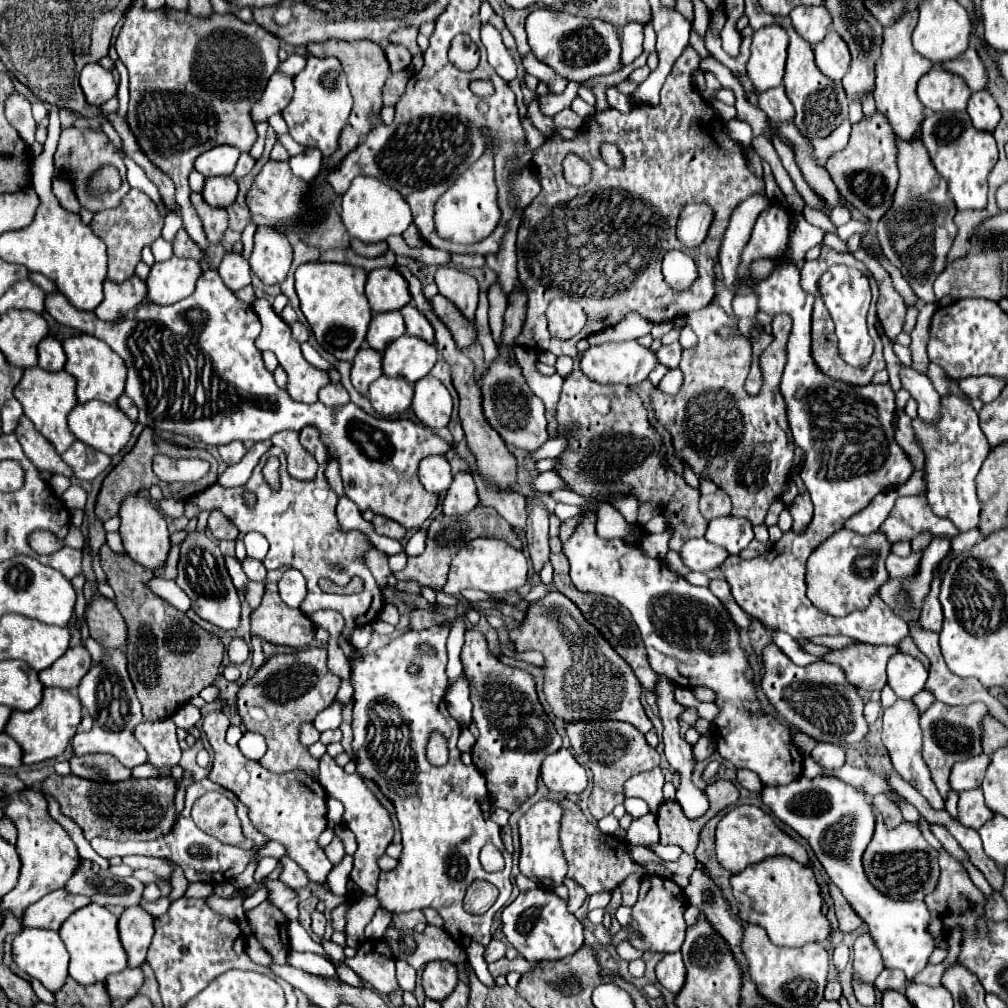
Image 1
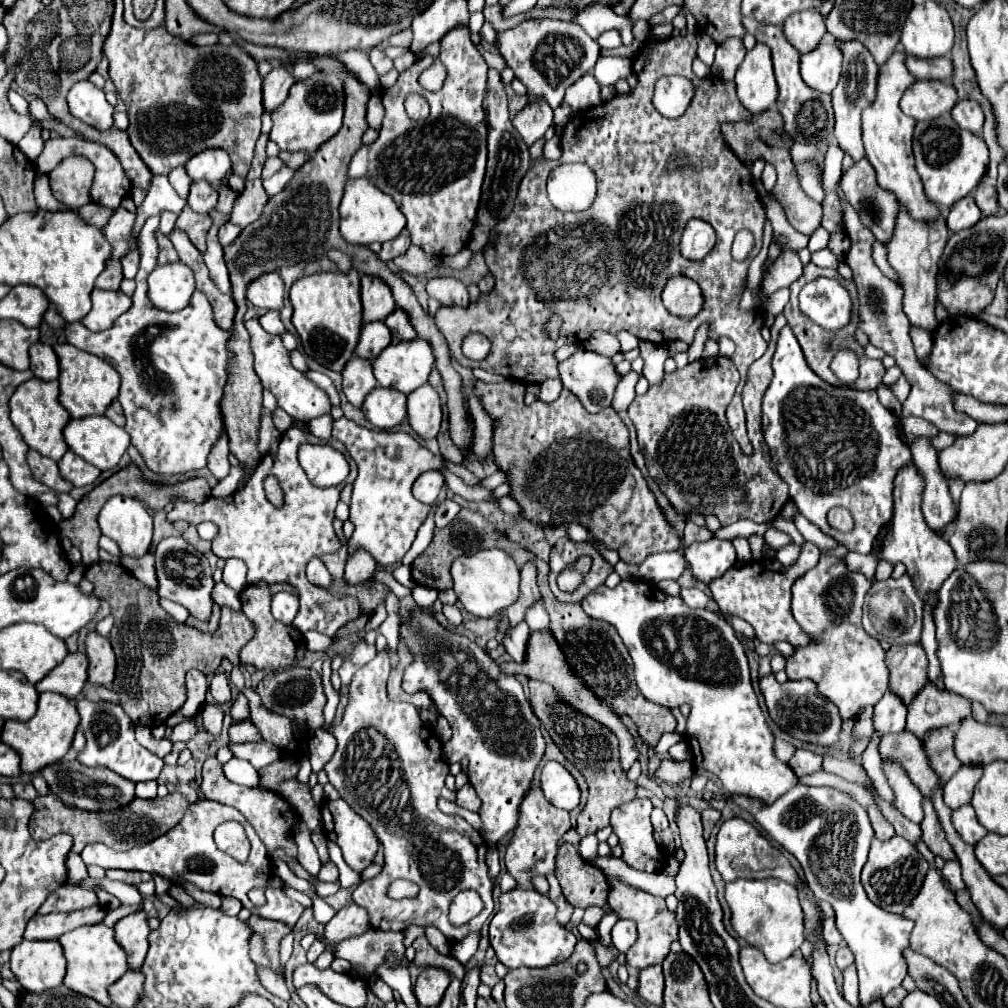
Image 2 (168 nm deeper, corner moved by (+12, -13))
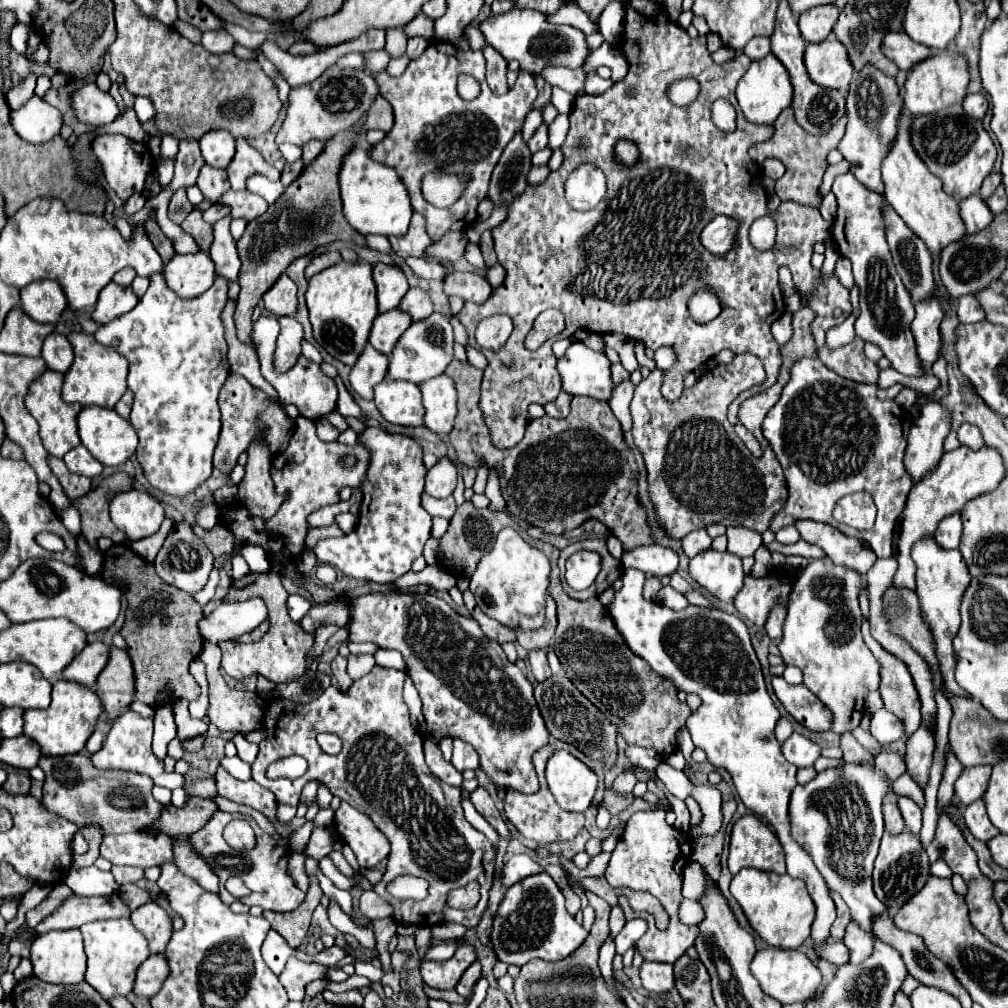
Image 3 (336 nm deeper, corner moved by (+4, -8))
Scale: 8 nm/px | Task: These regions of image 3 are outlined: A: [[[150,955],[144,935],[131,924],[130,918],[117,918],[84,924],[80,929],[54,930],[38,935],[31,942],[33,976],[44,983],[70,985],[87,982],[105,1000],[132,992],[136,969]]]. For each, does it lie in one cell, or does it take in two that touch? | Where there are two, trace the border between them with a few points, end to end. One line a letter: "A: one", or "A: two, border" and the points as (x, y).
A: two, border (80, 929), (85, 953), (84, 981)

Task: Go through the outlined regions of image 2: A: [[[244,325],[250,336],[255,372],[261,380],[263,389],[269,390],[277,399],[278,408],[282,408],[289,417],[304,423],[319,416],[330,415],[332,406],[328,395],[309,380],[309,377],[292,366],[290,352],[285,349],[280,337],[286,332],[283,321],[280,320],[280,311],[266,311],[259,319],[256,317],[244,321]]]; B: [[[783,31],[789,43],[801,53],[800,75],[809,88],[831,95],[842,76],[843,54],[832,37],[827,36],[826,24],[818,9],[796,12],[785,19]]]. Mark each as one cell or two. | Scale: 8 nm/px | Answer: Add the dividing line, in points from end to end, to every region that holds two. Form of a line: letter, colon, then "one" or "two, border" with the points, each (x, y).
A: two, border (258, 319), (258, 322), (266, 331), (279, 336)
B: two, border (826, 36), (815, 47), (801, 54)

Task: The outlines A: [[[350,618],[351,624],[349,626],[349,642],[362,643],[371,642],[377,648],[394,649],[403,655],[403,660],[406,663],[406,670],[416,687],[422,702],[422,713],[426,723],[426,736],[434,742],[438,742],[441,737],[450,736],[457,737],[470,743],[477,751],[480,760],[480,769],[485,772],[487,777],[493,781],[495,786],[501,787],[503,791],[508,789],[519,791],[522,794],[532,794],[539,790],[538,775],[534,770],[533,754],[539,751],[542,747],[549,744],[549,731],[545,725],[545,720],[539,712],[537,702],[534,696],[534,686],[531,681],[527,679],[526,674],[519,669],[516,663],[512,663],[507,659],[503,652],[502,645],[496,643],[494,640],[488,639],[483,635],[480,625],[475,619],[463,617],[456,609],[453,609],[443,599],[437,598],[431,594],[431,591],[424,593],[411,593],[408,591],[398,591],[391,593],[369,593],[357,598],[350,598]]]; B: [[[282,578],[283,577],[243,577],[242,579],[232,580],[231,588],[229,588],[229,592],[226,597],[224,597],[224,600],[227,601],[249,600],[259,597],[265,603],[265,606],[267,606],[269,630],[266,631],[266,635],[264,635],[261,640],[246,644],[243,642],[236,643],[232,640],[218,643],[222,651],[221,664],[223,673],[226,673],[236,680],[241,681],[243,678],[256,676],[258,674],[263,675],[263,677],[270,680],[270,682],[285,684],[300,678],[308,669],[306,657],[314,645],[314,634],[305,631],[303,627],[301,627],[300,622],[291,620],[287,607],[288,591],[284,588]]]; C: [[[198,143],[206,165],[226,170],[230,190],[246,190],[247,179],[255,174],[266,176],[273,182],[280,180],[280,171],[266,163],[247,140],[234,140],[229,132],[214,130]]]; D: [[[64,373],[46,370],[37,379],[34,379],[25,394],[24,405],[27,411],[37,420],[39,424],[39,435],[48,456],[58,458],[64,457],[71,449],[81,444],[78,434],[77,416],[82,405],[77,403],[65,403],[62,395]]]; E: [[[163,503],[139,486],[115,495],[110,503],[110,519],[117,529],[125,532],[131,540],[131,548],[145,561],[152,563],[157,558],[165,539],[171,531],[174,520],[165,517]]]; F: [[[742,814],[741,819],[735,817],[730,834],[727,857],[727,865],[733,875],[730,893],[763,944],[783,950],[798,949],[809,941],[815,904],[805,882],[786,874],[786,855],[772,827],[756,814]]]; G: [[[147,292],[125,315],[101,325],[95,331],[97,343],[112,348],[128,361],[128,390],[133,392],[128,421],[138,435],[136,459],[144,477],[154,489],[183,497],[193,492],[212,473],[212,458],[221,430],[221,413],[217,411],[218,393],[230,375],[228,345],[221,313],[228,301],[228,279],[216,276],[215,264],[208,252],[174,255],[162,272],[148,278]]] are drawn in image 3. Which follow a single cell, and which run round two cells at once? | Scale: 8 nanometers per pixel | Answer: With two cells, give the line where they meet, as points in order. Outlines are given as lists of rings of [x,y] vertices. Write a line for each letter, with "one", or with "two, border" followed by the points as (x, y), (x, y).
A: one
B: one
C: two, border (236, 140), (234, 154), (226, 169)
D: one
E: two, border (165, 517), (156, 532), (132, 542)
F: two, border (785, 874), (776, 874), (754, 867), (744, 867), (733, 876)
G: two, border (162, 272), (165, 283), (181, 298), (194, 297), (202, 293), (212, 285), (216, 276)

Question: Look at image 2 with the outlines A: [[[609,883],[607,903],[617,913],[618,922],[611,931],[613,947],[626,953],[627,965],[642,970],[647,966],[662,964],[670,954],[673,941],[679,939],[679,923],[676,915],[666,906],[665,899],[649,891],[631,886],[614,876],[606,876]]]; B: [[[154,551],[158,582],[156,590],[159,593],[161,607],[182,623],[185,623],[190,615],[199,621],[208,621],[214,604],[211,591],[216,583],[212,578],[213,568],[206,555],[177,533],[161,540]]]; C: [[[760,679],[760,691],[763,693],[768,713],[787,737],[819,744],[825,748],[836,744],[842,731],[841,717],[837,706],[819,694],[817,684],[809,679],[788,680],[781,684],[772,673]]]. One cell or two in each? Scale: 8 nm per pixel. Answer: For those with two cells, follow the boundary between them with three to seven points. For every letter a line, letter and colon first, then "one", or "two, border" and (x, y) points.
A: two, border (619, 919), (632, 919), (636, 923), (637, 939), (628, 948), (626, 953)
B: two, border (160, 599), (166, 598), (177, 601), (190, 614)
C: one

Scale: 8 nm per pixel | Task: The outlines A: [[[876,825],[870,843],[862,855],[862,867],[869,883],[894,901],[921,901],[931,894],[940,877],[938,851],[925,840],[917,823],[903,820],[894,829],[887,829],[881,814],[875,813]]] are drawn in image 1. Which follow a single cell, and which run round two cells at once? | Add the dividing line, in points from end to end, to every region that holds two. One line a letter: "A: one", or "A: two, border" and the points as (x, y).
A: one

